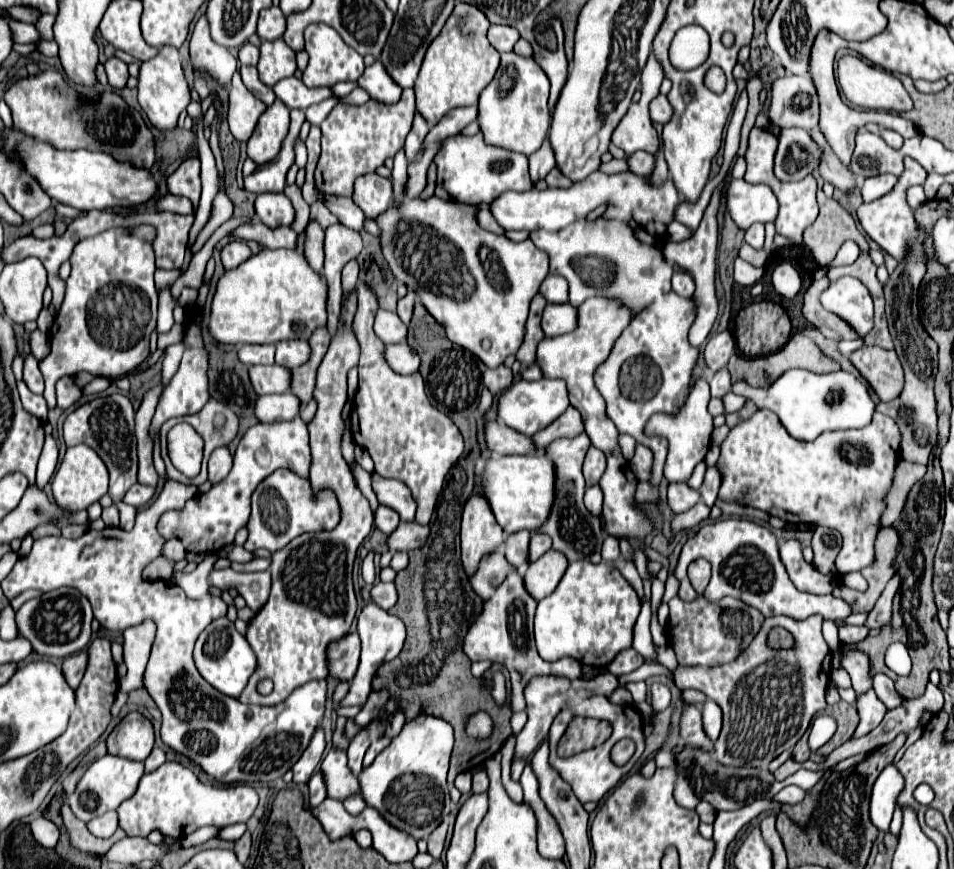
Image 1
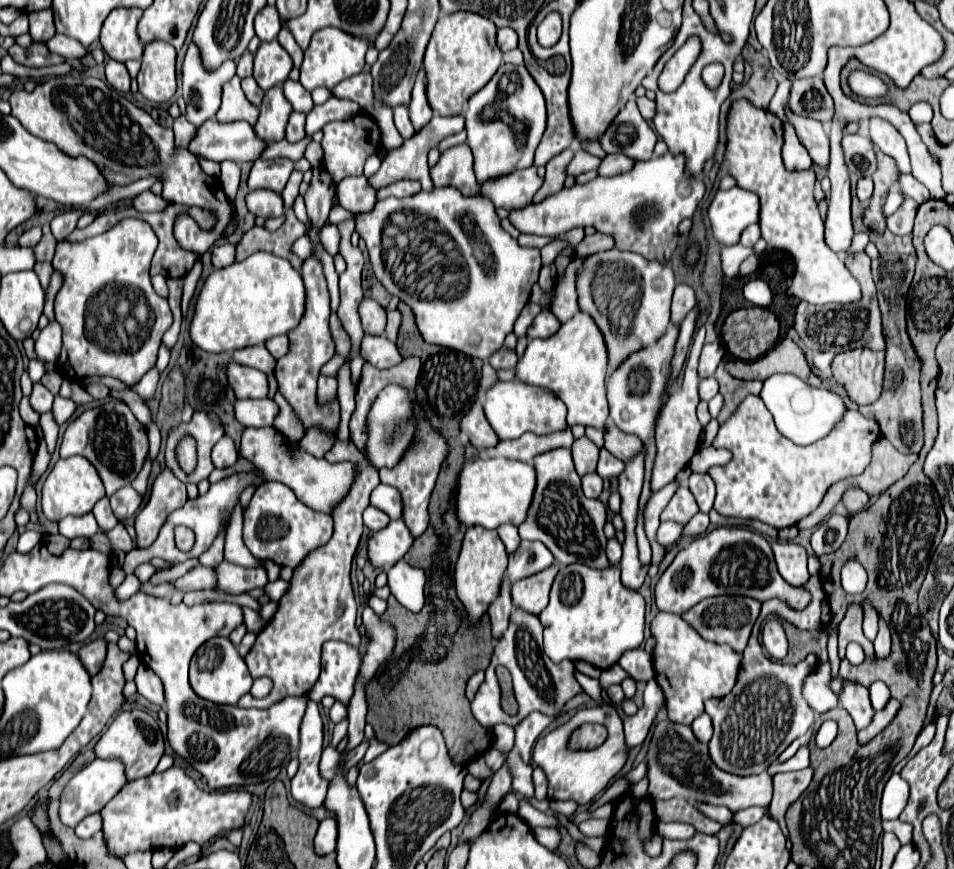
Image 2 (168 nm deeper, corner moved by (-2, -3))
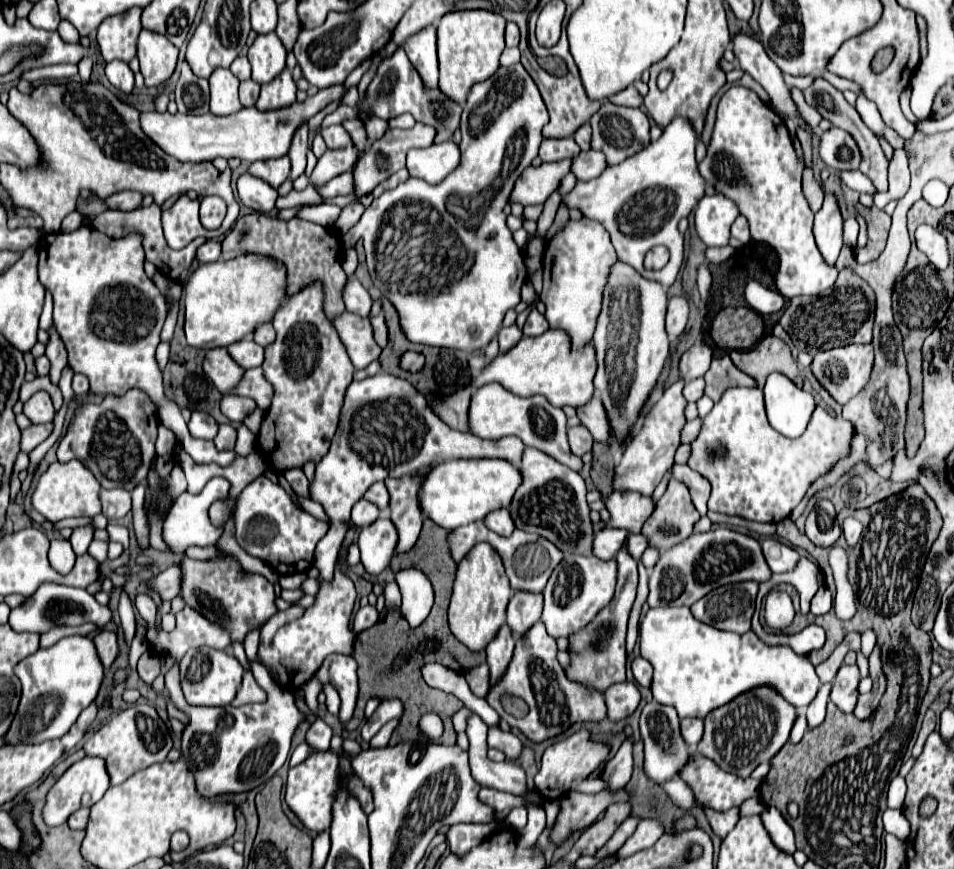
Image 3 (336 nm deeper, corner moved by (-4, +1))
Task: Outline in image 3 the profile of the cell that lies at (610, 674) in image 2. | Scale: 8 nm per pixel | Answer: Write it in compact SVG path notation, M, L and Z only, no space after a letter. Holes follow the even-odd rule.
M535 622L525 634L515 638L513 658L501 680L489 688L485 700L511 728L521 730L533 742L543 742L547 738L563 734L575 722L601 720L607 714L603 692L595 692L595 688L587 688L585 684L567 678L565 670L557 662L557 644L551 640L551 636L547 636L543 622ZM505 692L521 696L529 704L529 714L525 718L517 719L505 712L499 700Z

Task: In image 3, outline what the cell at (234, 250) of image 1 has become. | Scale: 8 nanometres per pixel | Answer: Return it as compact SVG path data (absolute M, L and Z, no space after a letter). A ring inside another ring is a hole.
M207 240L197 252L199 262L217 262L219 258L221 258L221 242L219 240Z

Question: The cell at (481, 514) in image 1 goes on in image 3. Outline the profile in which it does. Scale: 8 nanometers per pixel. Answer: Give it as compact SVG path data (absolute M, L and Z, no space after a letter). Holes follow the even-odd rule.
M479 542L457 564L455 586L449 606L449 626L459 642L471 650L483 650L495 636L495 630L505 622L505 608L511 598L511 586L503 568L503 562L495 548L487 542Z

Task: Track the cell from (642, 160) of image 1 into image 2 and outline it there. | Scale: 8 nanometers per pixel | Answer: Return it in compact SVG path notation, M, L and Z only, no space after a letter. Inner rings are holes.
M607 154L599 168L597 168L597 174L599 176L617 176L621 172L629 172L629 168L633 168L635 160L623 156L623 154Z

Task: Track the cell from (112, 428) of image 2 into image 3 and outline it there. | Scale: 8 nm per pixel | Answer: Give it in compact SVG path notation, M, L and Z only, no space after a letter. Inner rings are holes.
M133 388L123 396L107 394L103 402L85 404L75 412L73 424L69 424L67 434L59 442L57 458L59 462L81 460L103 488L121 486L133 490L137 484L145 482L149 462L155 456L157 422L157 406L143 390Z

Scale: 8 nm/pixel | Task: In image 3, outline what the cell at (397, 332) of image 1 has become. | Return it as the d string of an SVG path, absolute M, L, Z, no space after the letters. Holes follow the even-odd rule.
M351 278L347 282L347 288L345 288L345 306L347 306L347 312L353 312L357 316L363 316L363 318L369 318L369 312L371 312L371 296L369 292L361 286L361 282L357 278Z

